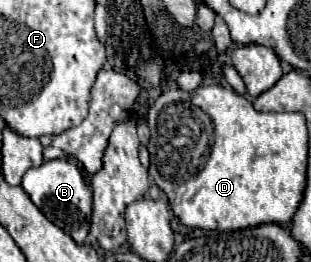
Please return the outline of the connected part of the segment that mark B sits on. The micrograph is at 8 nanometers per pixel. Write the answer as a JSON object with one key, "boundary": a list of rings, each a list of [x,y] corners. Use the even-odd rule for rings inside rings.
{"boundary":[[[46,160],[38,168],[30,168],[22,178],[22,188],[30,196],[30,200],[38,206],[38,210],[58,228],[62,228],[76,244],[84,244],[86,234],[90,230],[92,216],[92,190],[86,184],[80,168],[70,160]]]}

